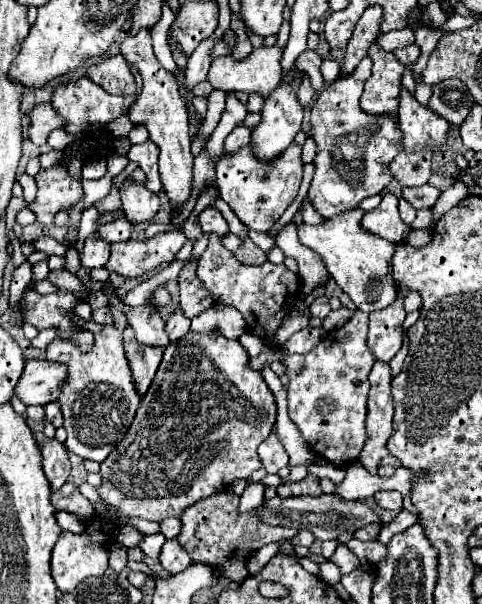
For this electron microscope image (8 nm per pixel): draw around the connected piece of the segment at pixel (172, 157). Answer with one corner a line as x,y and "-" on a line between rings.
139,30
135,36
127,36
121,44
121,56
139,70
143,78
143,88
137,98
137,102
129,110
129,118
133,124
143,124
149,130
151,142
155,142
161,148
159,154
159,174
163,182
163,190
167,192
167,198
171,204
179,204
187,200
187,194
191,192
191,170
193,170
193,156
189,150
189,118
187,108
183,104
183,98
179,94
177,78
167,72
159,60
153,54
153,40
149,30

